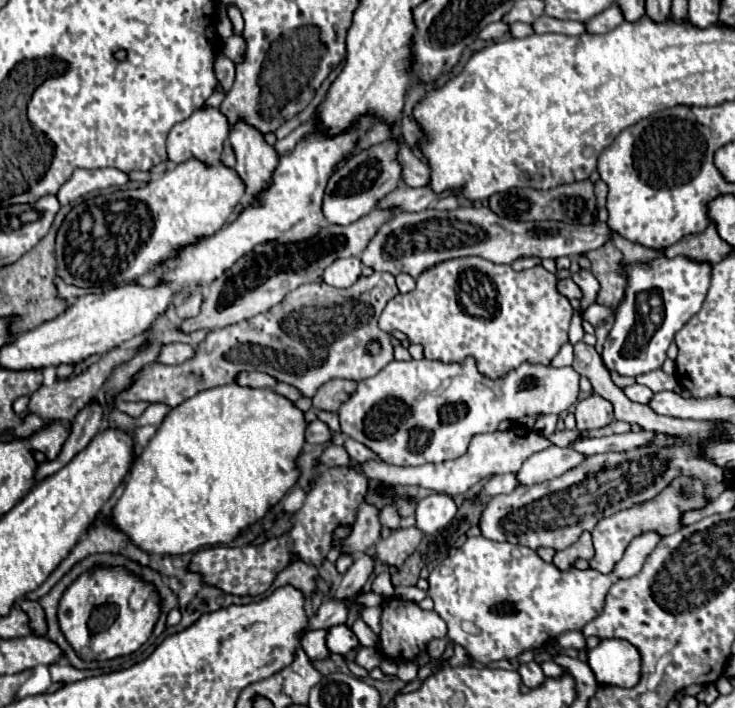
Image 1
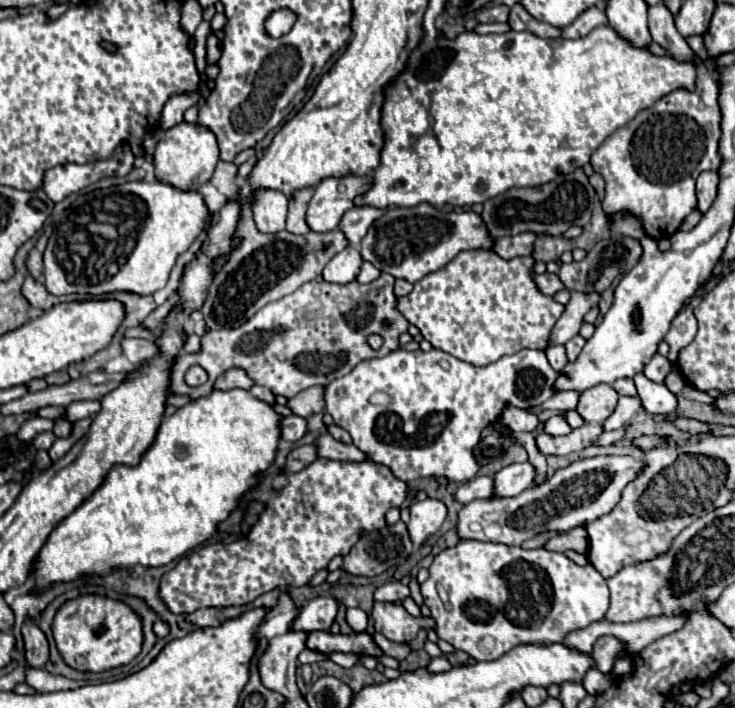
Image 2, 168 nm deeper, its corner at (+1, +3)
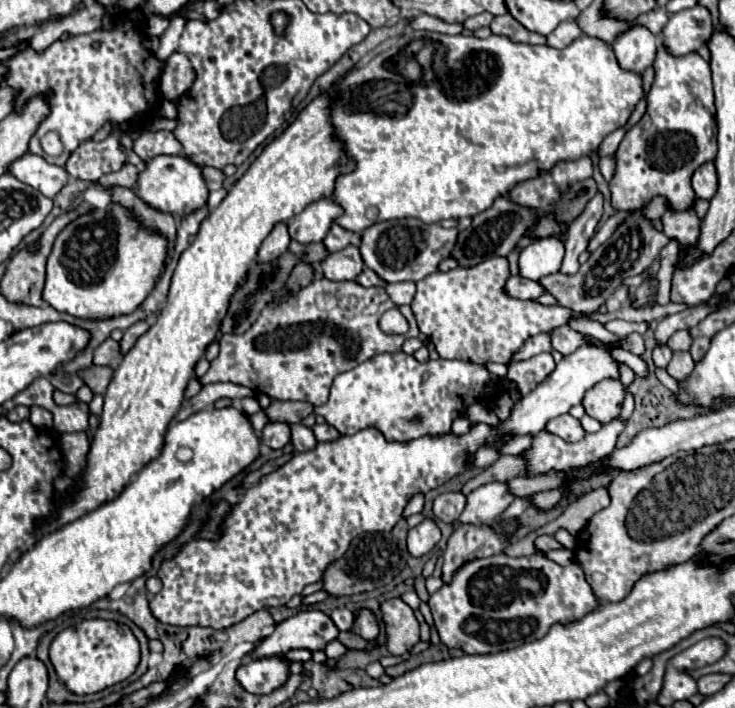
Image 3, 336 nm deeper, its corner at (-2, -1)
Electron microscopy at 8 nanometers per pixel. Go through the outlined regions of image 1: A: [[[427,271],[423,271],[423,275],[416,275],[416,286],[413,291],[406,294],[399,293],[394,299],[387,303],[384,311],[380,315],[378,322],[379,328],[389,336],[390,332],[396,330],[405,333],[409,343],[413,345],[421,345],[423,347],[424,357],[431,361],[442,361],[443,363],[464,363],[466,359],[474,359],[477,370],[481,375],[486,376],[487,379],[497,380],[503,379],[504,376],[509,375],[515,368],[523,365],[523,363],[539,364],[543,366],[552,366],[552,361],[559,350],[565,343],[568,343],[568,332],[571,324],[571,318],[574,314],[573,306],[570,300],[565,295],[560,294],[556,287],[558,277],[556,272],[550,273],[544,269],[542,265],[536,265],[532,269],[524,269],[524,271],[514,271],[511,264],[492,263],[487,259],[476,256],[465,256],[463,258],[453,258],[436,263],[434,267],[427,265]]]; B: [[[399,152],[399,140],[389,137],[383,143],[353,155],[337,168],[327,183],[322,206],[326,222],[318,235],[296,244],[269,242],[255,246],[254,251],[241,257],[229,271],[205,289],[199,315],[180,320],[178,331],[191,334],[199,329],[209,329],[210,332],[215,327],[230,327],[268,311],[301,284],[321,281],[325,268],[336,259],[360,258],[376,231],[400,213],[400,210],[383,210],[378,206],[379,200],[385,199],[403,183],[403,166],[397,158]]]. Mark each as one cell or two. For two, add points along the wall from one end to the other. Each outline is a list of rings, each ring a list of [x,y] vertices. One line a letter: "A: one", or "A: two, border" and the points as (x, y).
A: one
B: two, border (377, 206), (349, 224), (340, 225), (326, 222)

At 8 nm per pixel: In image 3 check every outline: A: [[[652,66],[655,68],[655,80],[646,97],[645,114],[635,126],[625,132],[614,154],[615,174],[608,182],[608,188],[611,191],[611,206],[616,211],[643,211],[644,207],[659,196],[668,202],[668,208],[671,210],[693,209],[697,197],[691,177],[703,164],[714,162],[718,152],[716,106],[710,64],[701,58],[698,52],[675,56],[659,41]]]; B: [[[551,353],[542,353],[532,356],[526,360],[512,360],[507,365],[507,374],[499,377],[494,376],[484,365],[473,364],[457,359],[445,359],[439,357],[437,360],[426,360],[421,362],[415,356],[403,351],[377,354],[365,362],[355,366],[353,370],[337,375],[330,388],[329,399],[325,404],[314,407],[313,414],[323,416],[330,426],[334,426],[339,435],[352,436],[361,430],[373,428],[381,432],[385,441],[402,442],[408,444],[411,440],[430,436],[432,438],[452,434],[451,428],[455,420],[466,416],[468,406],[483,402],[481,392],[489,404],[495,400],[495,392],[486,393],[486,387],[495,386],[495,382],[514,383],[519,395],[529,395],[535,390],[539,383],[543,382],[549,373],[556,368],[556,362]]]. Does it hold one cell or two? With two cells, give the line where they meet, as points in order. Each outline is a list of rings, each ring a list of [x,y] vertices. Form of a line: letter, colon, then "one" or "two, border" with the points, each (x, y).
A: one
B: one

